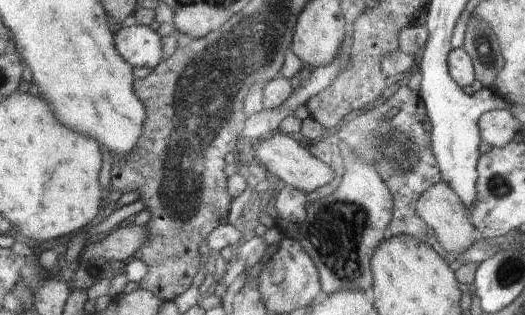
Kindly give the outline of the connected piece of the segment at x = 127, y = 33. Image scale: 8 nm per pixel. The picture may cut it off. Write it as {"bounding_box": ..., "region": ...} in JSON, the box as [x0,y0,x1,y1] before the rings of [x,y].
{"bounding_box":[114,24,164,69],"region":[[[132,24],[130,27],[124,25],[114,35],[114,45],[118,49],[118,53],[122,55],[124,61],[128,61],[132,67],[148,67],[154,69],[164,57],[164,47],[162,47],[162,39],[157,31],[152,27]]]}

